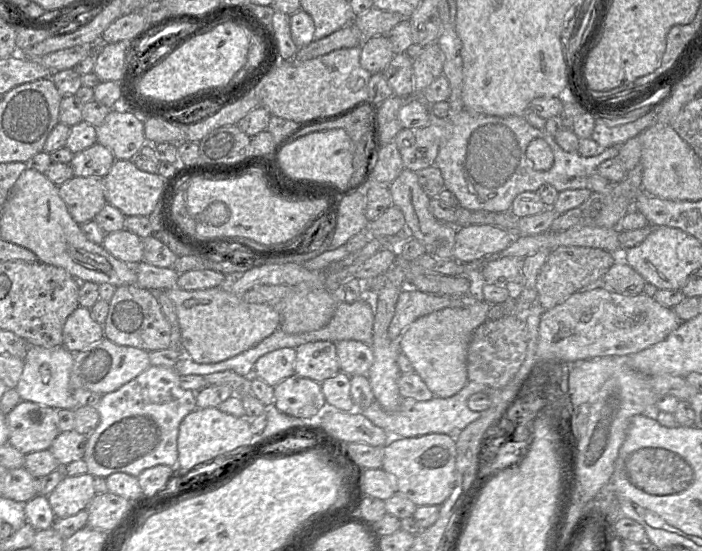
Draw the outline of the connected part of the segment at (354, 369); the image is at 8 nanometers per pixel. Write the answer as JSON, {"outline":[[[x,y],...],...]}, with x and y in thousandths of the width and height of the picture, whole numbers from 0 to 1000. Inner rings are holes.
{"outline":[[[486,617],[477,623],[484,673],[497,682],[523,681],[533,655],[527,624],[507,617]]]}

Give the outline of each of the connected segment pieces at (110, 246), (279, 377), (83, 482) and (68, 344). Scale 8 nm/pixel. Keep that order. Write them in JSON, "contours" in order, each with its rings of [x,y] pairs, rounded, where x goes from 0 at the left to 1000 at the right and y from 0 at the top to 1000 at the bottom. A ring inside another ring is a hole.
{"contours":[[[[178,414],[150,423],[145,445],[164,468],[182,479],[204,474],[204,434]]],[[[399,632],[386,637],[366,652],[358,682],[363,682],[390,702],[406,686],[420,679],[420,652],[420,632]]],[[[127,858],[93,864],[67,900],[78,938],[94,940],[123,924],[137,898],[132,873]]],[[[111,555],[91,586],[88,626],[107,641],[138,623],[147,612],[147,590],[132,579],[127,559]]]]}

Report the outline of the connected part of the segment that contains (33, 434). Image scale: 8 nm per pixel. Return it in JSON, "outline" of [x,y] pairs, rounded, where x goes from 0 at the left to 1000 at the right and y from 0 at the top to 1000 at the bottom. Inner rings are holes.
{"outline":[[[30,726],[10,753],[11,804],[34,826],[67,817],[84,788],[81,746]]]}

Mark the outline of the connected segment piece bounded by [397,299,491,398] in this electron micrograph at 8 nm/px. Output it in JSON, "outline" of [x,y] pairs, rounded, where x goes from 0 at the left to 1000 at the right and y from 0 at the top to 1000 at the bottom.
{"outline":[[[679,543],[667,555],[632,559],[597,575],[575,597],[566,619],[566,632],[580,646],[591,677],[620,721],[642,721],[667,693],[667,628],[677,597],[694,581],[698,555],[688,543]]]}

